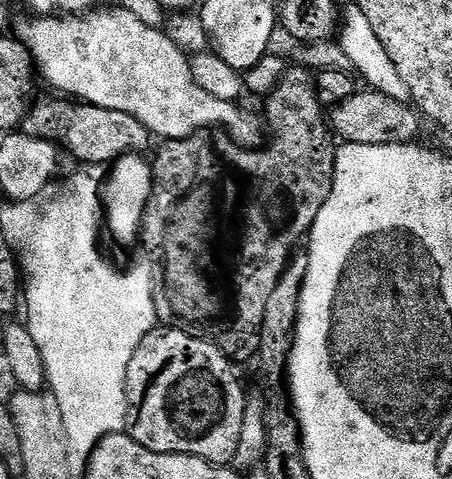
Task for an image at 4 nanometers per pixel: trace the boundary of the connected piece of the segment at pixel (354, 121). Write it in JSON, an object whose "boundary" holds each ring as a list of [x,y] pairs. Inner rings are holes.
{"boundary":[[[357,90],[337,107],[331,108],[330,126],[337,140],[358,145],[394,145],[410,143],[420,131],[422,115],[411,102],[403,103],[384,91]]]}

